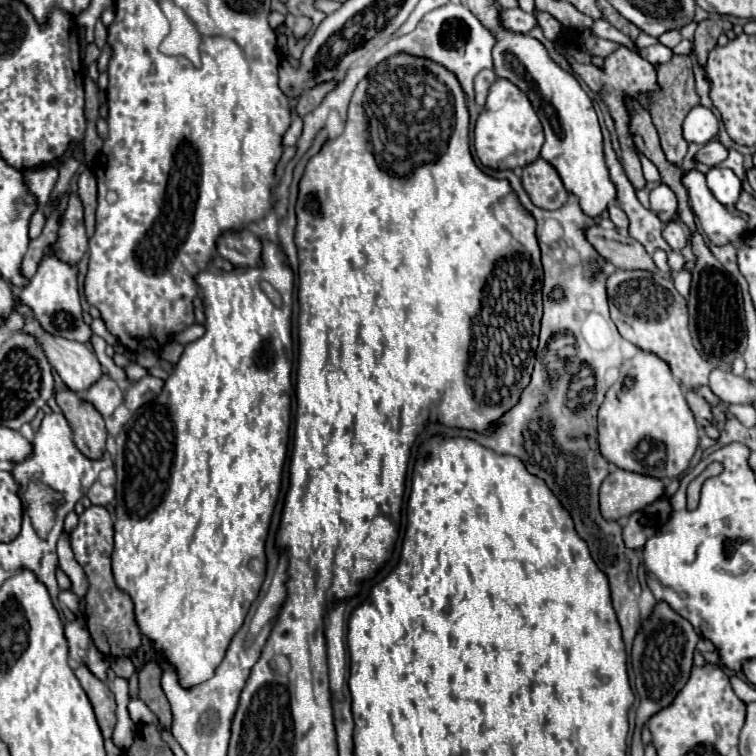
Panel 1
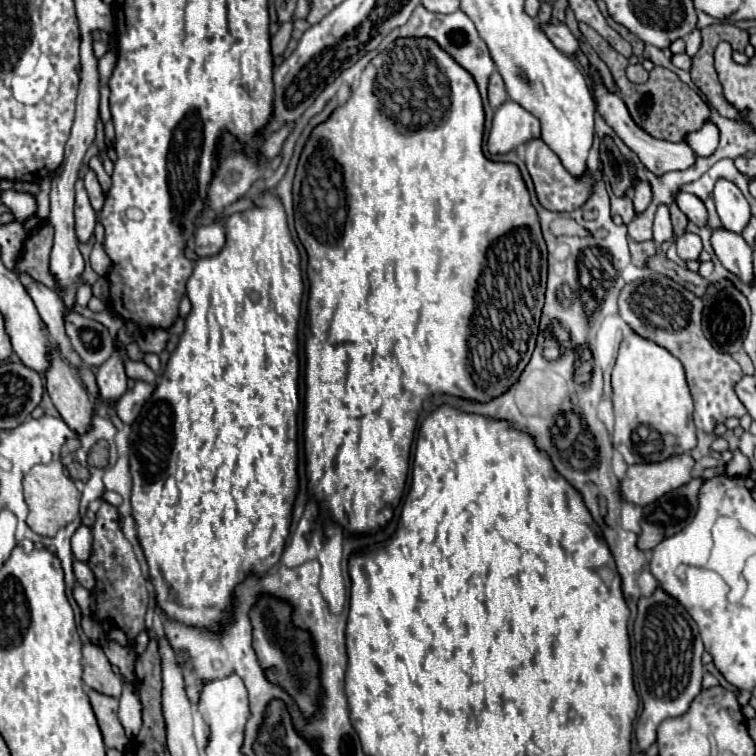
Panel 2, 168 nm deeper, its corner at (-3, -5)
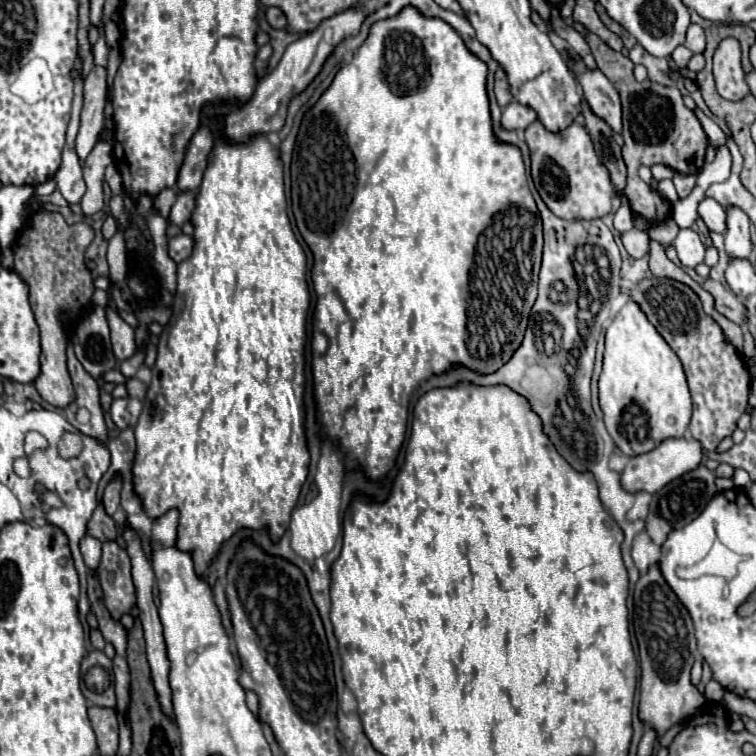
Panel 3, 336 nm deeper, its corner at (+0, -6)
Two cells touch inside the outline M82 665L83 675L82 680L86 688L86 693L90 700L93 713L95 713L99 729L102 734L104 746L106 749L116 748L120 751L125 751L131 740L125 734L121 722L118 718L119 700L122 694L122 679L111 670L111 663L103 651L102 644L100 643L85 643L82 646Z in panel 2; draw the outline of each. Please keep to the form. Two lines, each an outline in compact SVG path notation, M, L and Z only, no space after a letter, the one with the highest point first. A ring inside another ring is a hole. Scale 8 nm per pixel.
M85 643L82 646L82 680L85 688L95 690L112 698L120 698L122 679L111 670L111 663L100 643Z
M86 688L86 693L93 713L95 713L106 749L116 748L125 751L129 747L131 740L128 739L121 722L119 722L119 700L105 696L105 694L98 694L95 690L88 688Z

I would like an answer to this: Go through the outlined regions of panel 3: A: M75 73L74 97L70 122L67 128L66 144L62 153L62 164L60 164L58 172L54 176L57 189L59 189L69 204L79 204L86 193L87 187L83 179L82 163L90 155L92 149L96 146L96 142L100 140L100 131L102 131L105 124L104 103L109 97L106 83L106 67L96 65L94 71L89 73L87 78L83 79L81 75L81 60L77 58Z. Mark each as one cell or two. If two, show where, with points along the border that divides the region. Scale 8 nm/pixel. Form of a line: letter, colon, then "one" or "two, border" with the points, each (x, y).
A: two, border (84, 79), (82, 81), (80, 122), (74, 142), (75, 153), (82, 162)

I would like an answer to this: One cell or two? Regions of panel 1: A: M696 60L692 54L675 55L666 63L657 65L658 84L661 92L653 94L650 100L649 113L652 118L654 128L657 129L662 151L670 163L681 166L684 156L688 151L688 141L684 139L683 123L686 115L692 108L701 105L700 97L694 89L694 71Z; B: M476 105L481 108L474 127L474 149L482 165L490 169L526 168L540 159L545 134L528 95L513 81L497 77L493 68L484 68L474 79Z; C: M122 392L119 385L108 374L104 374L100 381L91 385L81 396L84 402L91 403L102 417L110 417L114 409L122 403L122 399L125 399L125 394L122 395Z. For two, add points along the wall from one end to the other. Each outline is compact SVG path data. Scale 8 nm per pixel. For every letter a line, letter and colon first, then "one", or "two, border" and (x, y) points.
A: one
B: two, border (497, 77), (489, 85), (484, 104), (480, 107)
C: one

